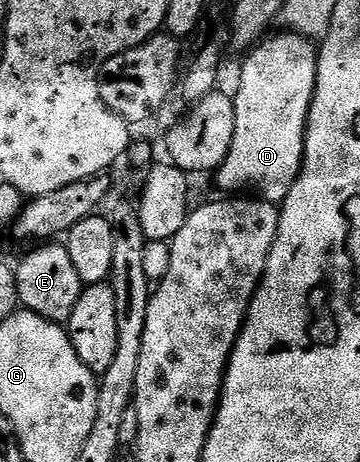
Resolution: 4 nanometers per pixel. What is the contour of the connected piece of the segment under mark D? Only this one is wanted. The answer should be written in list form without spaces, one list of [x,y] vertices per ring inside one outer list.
[[[293,30],[279,31],[279,36],[267,35],[257,46],[250,49],[246,60],[242,64],[242,73],[238,76],[238,93],[233,93],[232,99],[236,110],[236,130],[232,138],[232,146],[228,158],[222,163],[222,167],[217,169],[218,184],[223,188],[223,193],[238,194],[241,188],[247,188],[247,193],[253,194],[257,199],[266,200],[269,204],[278,206],[286,199],[290,188],[298,180],[298,175],[302,172],[302,155],[306,145],[306,119],[310,113],[310,103],[314,97],[314,87],[316,86],[316,74],[318,73],[318,48],[315,41],[309,40],[306,36],[301,36],[299,32]]]

